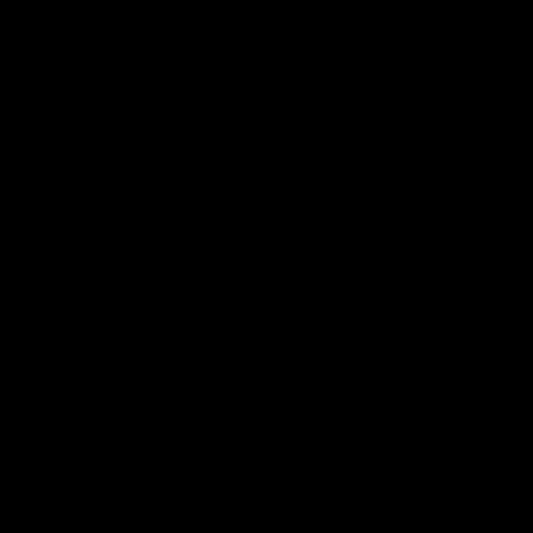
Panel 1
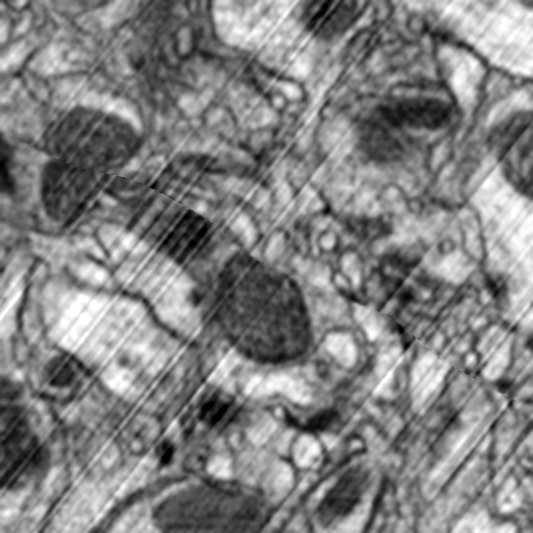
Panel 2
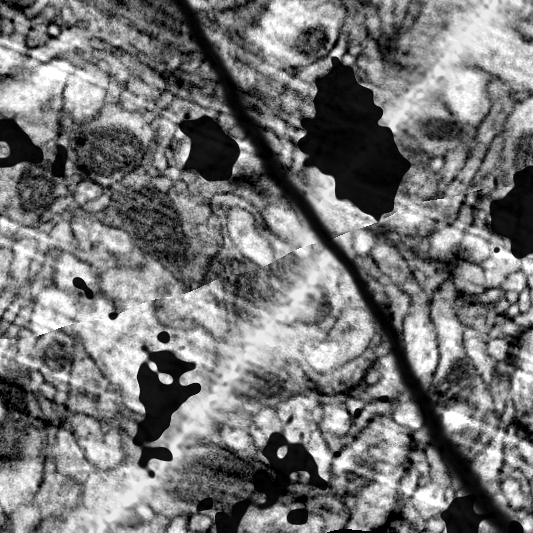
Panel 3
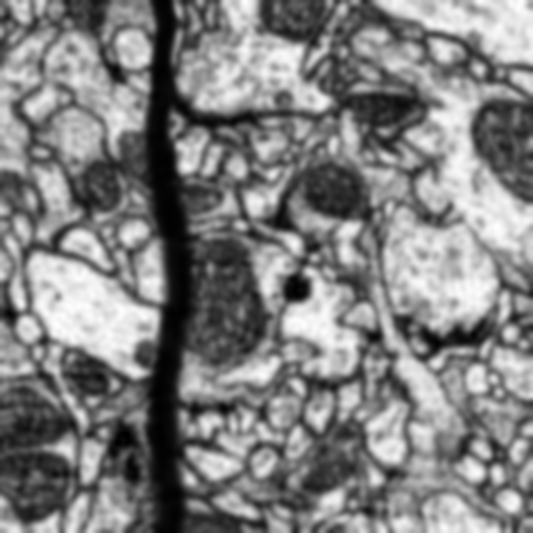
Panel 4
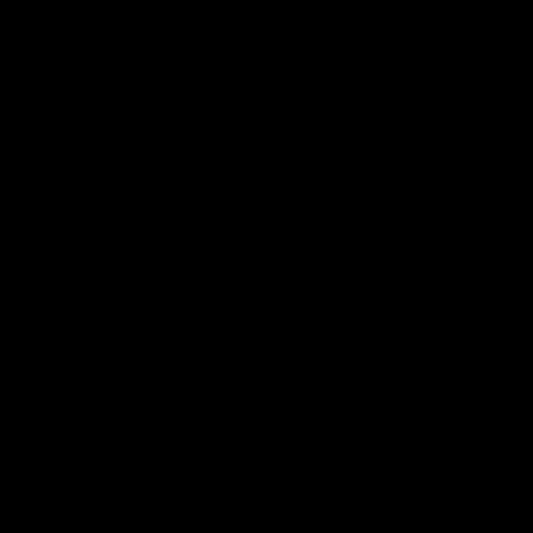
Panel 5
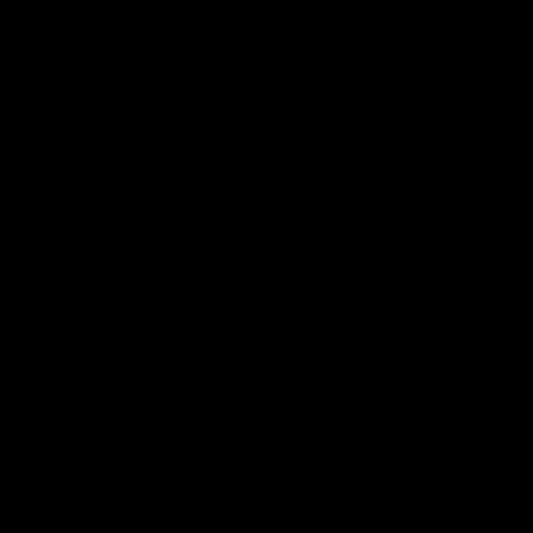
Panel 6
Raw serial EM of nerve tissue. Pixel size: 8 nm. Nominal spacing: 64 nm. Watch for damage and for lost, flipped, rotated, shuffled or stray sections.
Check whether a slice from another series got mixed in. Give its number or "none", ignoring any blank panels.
none

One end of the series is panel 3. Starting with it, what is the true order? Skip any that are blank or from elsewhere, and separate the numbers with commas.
3, 2, 4

